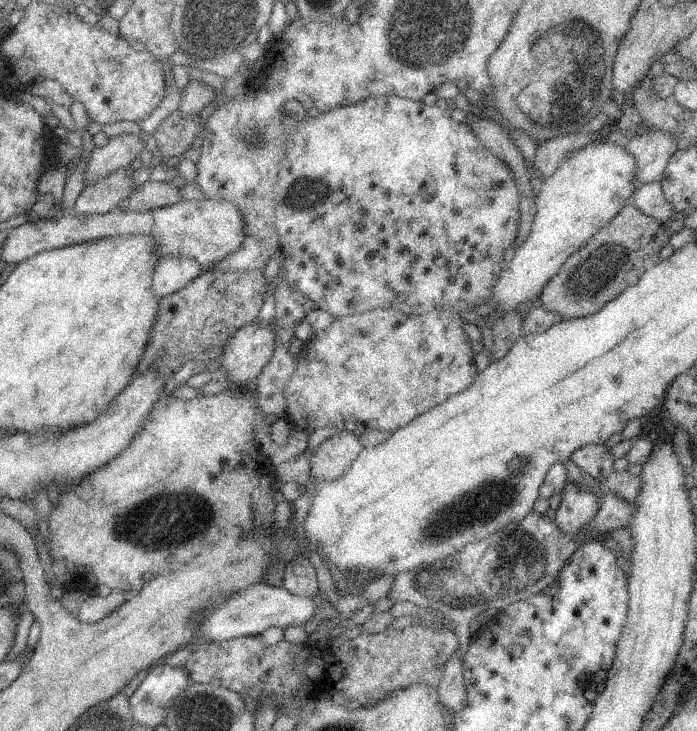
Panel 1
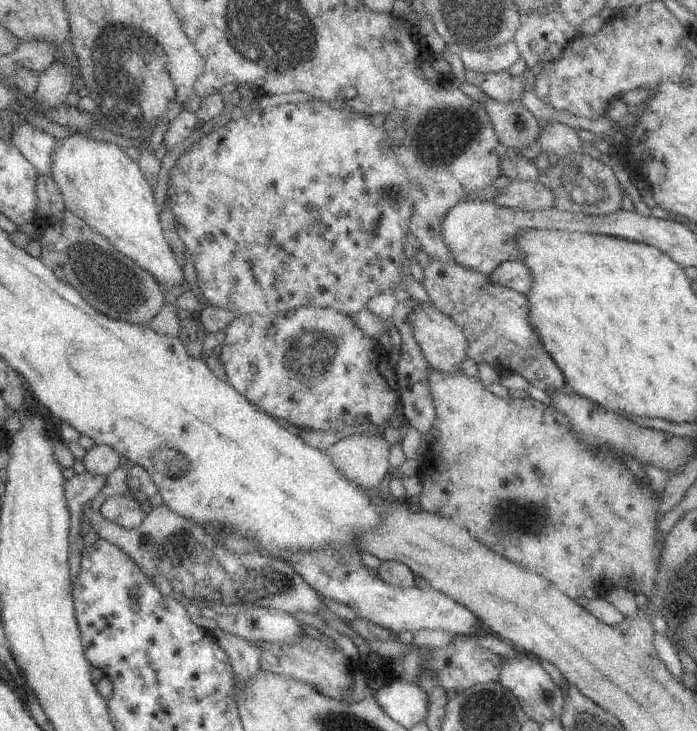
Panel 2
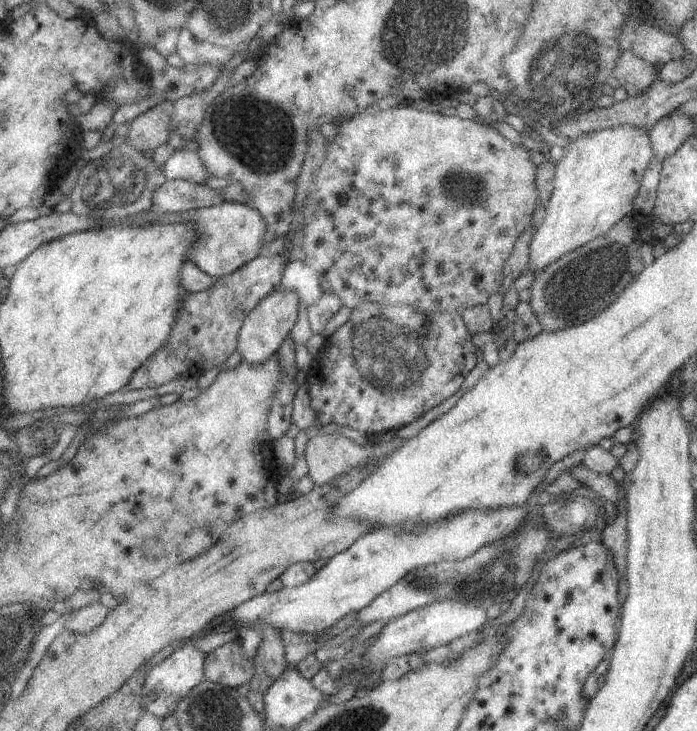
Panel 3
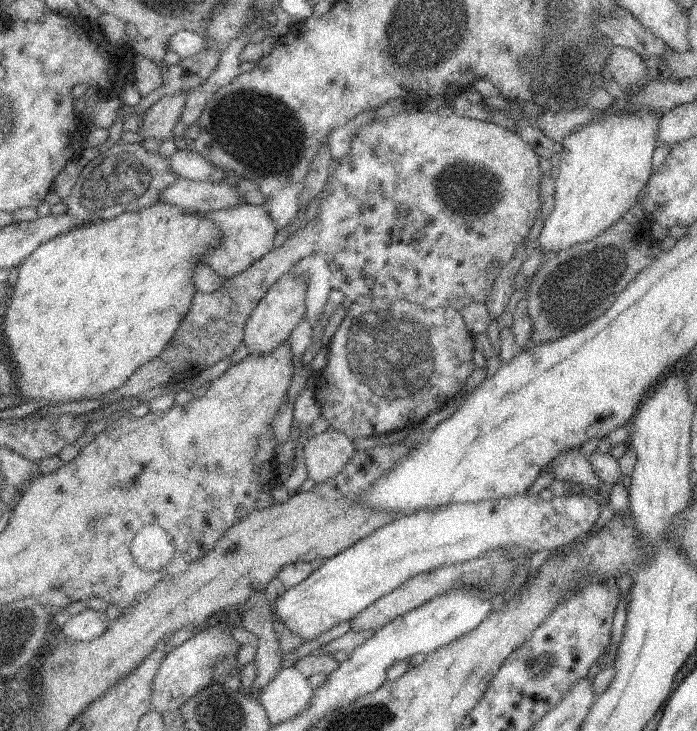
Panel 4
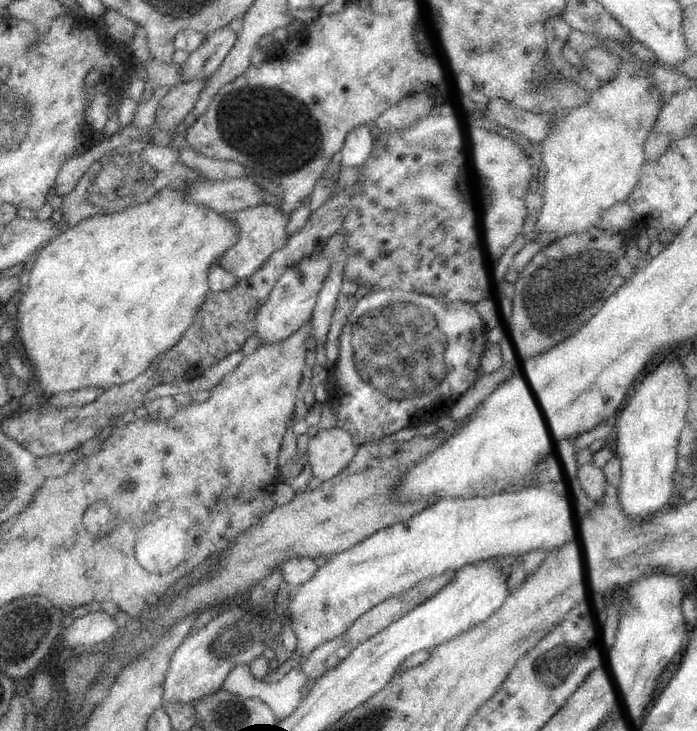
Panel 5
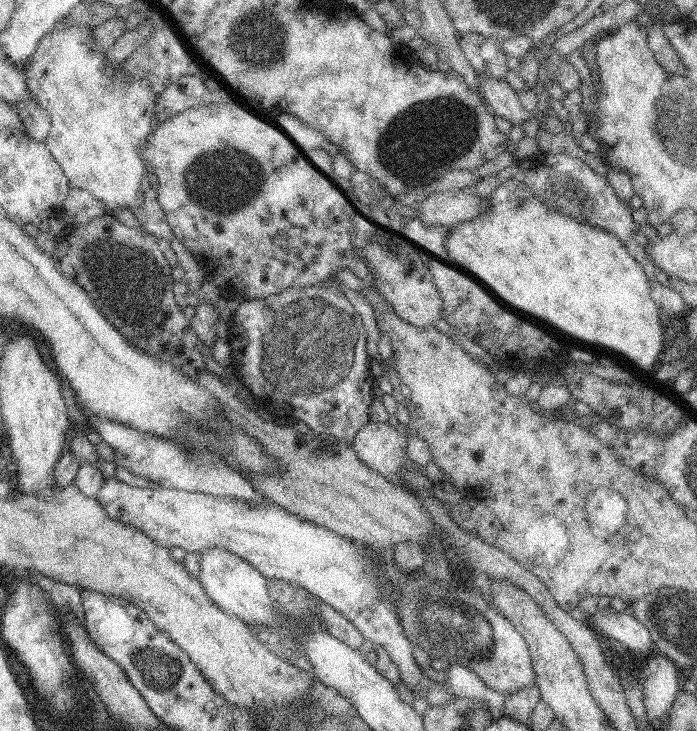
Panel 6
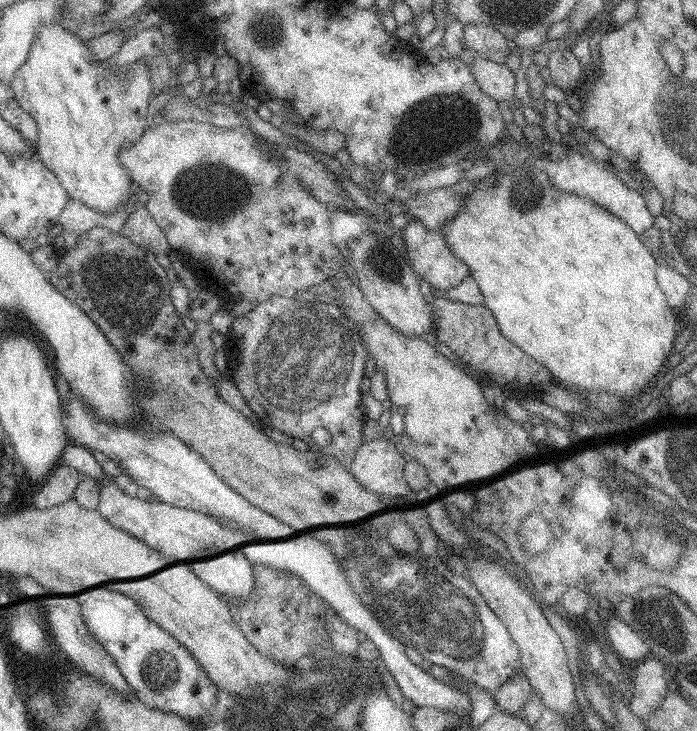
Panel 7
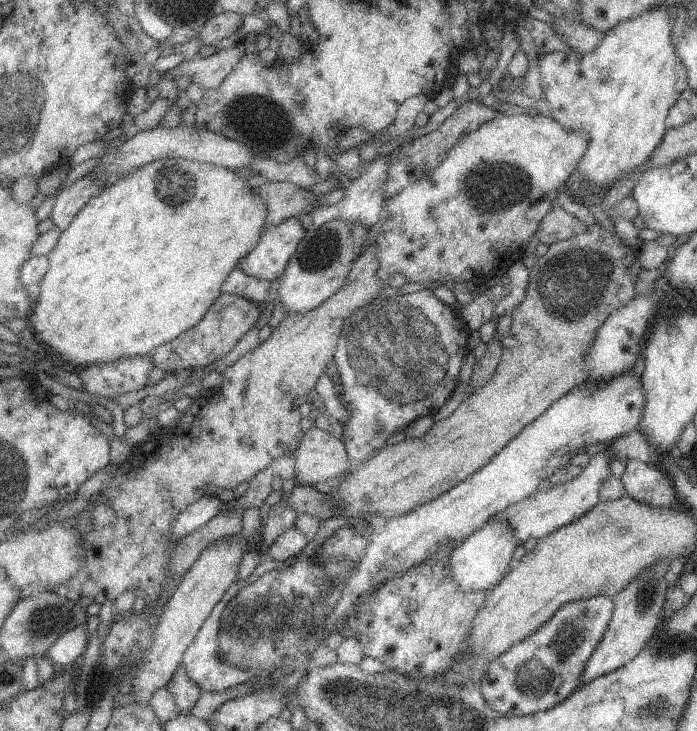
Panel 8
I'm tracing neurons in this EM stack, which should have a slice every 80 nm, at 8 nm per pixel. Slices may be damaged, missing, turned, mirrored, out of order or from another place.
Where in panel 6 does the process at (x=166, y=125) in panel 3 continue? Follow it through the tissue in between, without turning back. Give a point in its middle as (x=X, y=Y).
(x=499, y=96)

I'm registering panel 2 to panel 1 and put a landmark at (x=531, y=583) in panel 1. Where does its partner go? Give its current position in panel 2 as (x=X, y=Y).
(x=165, y=583)

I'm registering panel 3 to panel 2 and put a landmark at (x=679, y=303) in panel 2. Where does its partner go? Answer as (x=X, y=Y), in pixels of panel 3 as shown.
(x=17, y=303)

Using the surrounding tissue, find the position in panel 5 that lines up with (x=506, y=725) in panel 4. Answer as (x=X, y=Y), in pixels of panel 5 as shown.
(x=517, y=722)

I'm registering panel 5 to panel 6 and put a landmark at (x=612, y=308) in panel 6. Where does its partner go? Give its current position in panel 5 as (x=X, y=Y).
(x=75, y=289)

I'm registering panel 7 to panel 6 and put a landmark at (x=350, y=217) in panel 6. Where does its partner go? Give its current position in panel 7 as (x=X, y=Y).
(x=347, y=231)

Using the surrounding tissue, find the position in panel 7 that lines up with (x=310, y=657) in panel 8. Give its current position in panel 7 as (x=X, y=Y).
(x=384, y=648)

